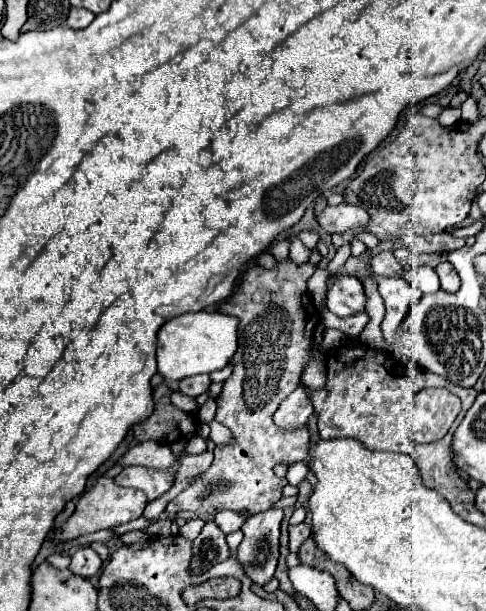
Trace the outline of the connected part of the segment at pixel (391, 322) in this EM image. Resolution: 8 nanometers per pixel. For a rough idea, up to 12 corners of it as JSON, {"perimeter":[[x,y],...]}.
{"perimeter":[[380,277],[382,333],[390,351],[402,317],[422,293],[404,277]]}

